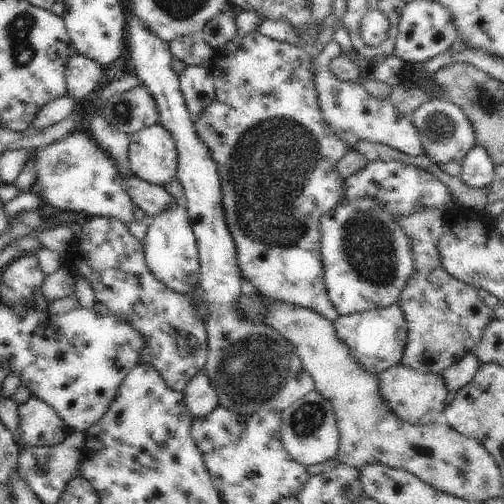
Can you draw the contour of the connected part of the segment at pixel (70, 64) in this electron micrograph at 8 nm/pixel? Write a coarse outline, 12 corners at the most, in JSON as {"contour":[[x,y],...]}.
{"contour":[[76,53],[66,63],[77,101],[100,90],[106,69]]}

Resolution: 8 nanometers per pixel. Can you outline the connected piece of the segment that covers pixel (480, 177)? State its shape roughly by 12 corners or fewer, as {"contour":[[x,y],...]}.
{"contour":[[475,144],[458,176],[464,186],[484,188],[496,177],[488,150]]}

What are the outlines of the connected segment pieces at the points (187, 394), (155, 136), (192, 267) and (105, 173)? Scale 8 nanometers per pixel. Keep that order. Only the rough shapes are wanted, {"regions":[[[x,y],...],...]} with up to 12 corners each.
{"regions":[[[200,370],[182,391],[192,417],[219,405],[208,374]],[[160,123],[130,138],[127,163],[140,180],[169,185],[177,146]],[[183,200],[142,240],[158,282],[188,297],[199,290],[199,250]],[[86,130],[36,149],[29,192],[64,212],[114,217],[134,203]]]}

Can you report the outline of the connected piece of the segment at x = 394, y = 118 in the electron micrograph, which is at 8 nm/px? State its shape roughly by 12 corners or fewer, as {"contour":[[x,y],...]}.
{"contour":[[330,41],[311,63],[318,106],[348,151],[366,140],[414,158],[421,135],[389,98],[330,72]]}

